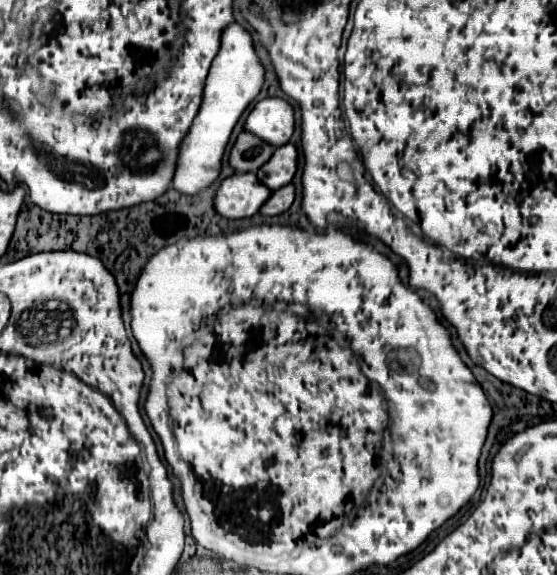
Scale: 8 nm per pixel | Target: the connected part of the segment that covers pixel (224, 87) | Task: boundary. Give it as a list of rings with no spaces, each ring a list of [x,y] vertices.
[[[231,23],[223,31],[221,51],[217,53],[217,59],[213,59],[201,111],[193,121],[193,127],[185,137],[185,143],[181,143],[181,159],[177,161],[177,171],[173,179],[173,187],[177,191],[185,195],[195,195],[207,189],[219,177],[223,153],[229,143],[231,131],[237,125],[243,111],[249,107],[249,103],[259,95],[263,81],[265,81],[265,67],[259,59],[251,33],[237,23]]]

